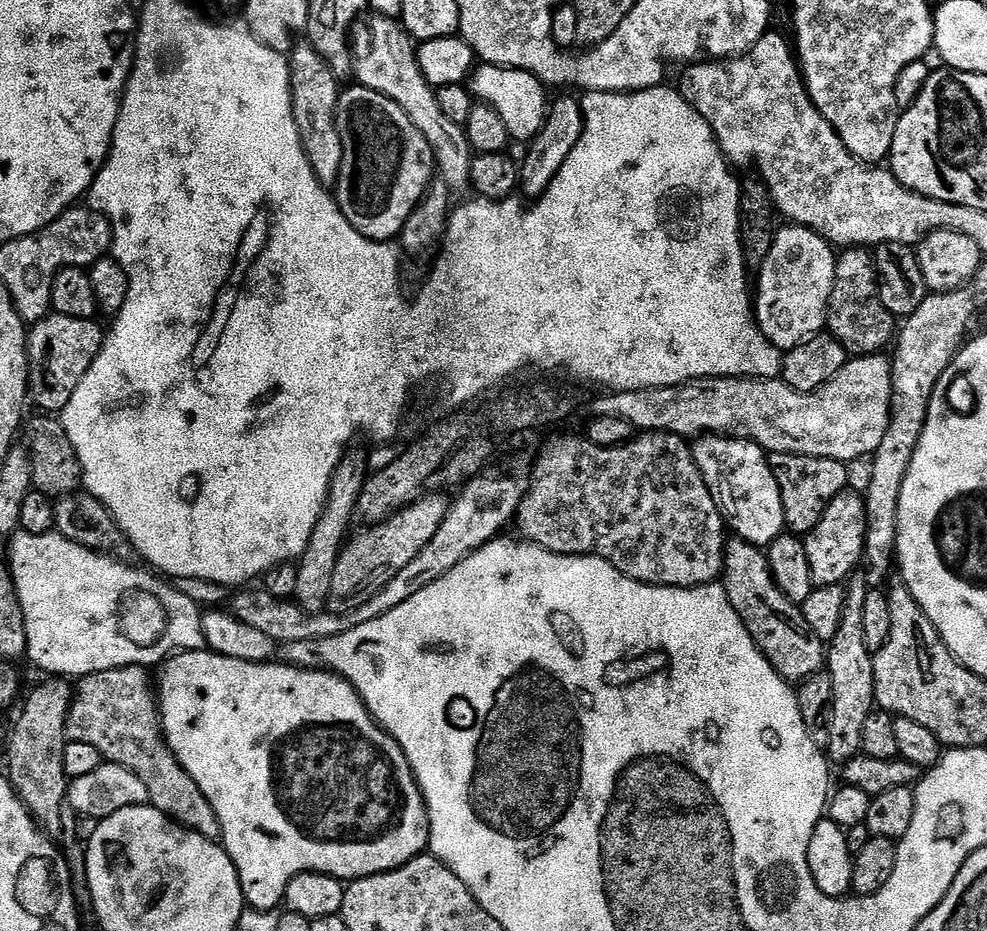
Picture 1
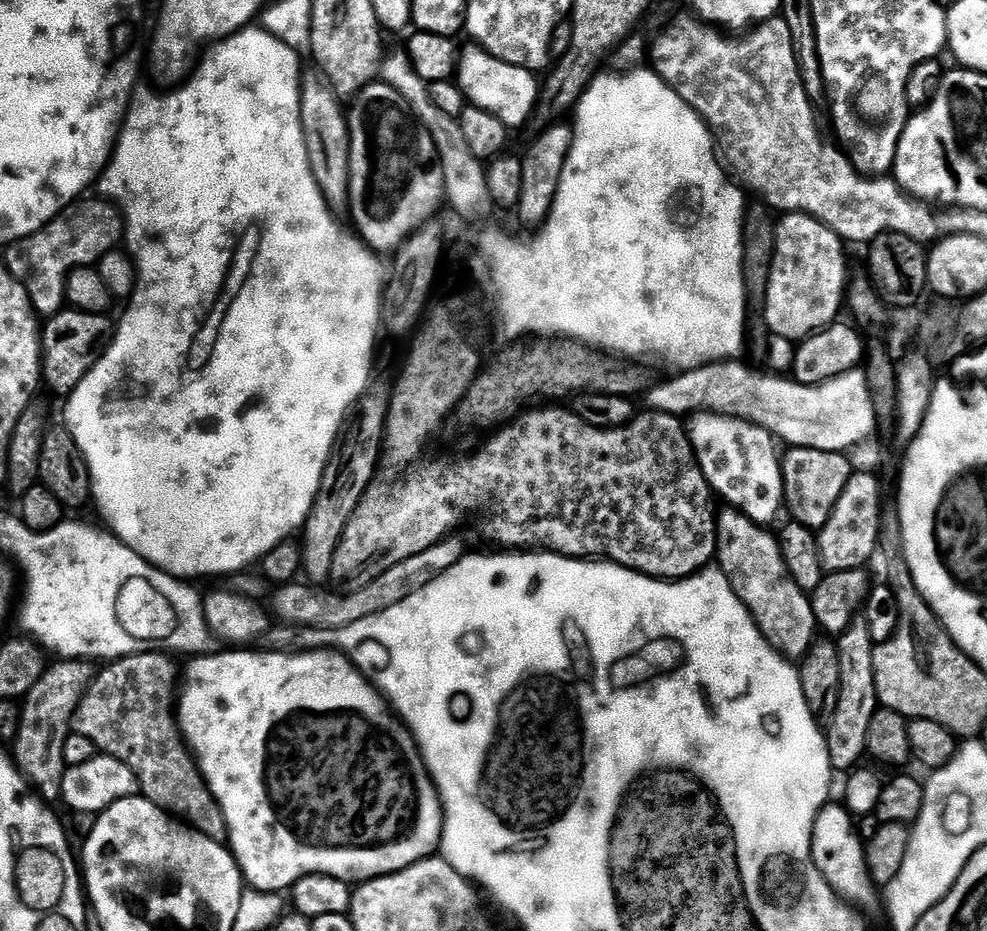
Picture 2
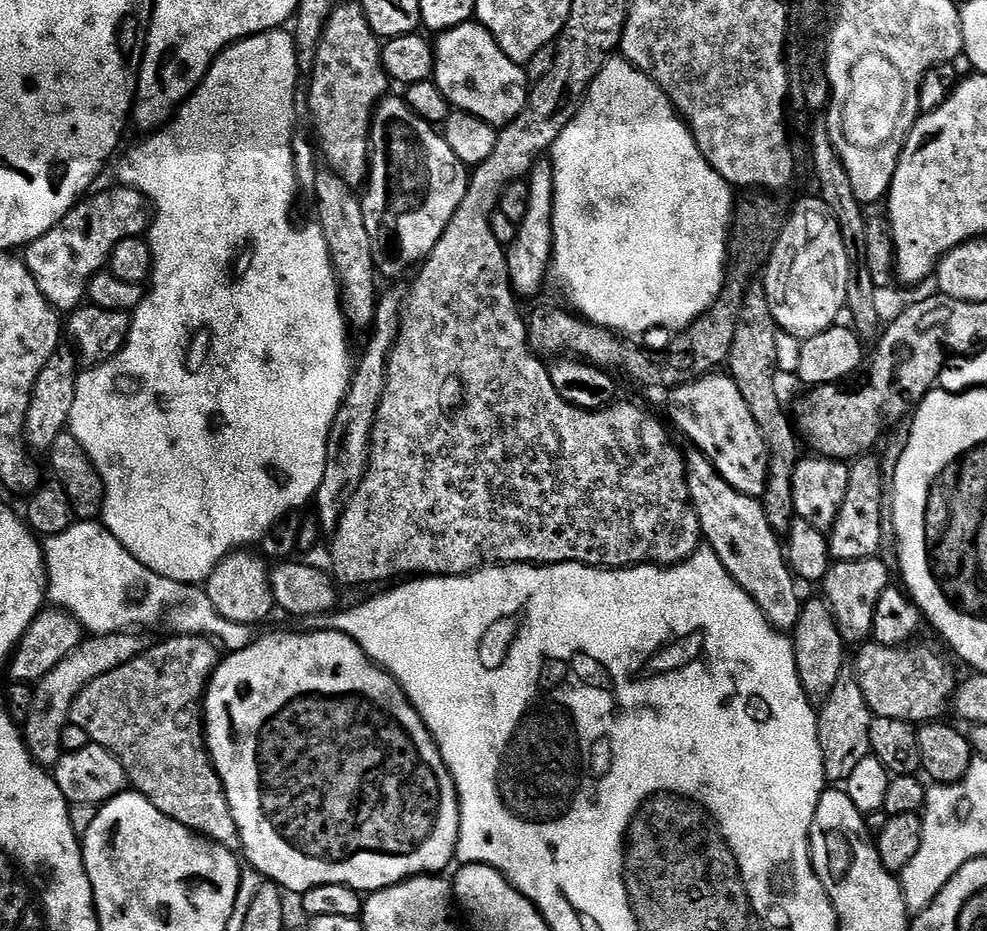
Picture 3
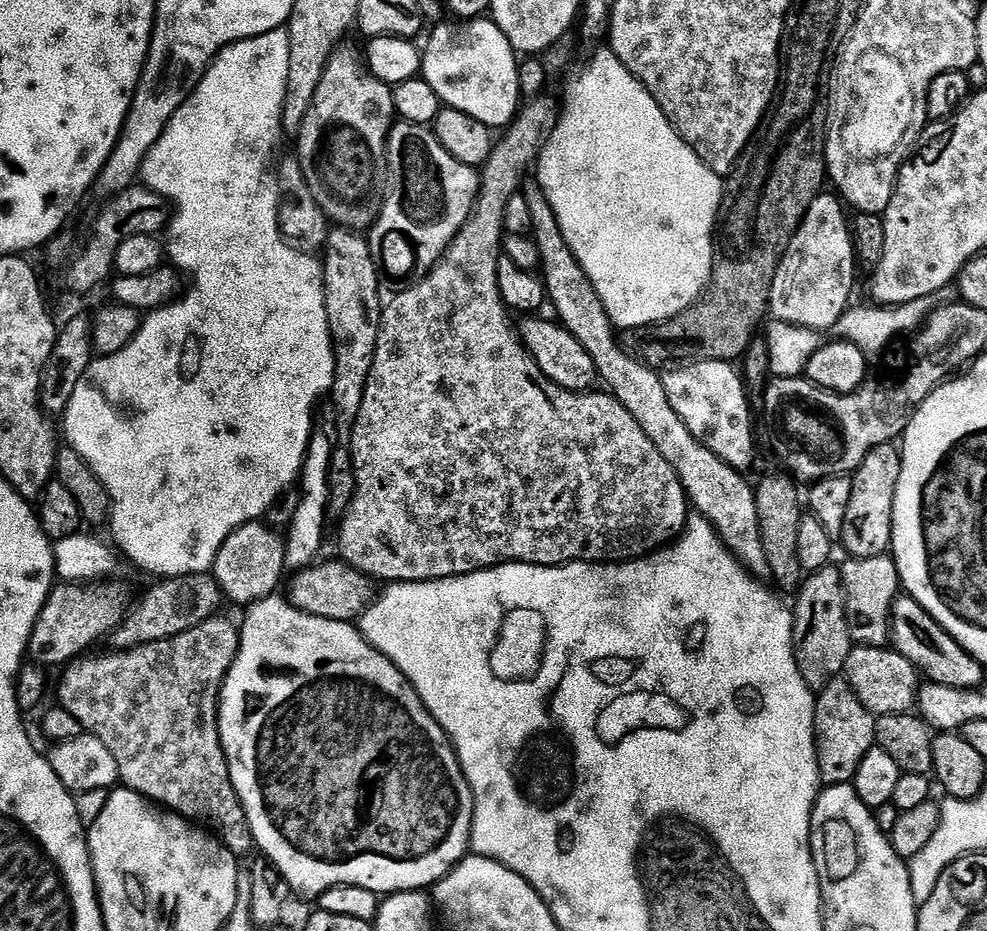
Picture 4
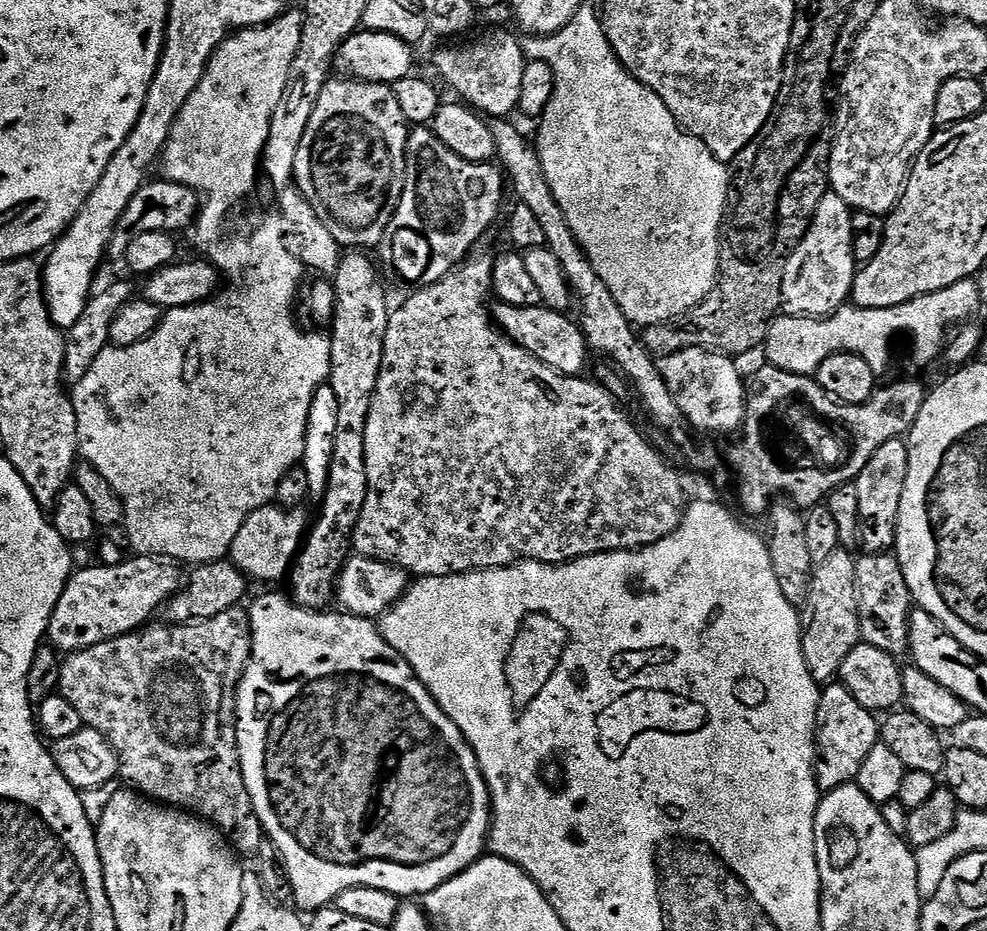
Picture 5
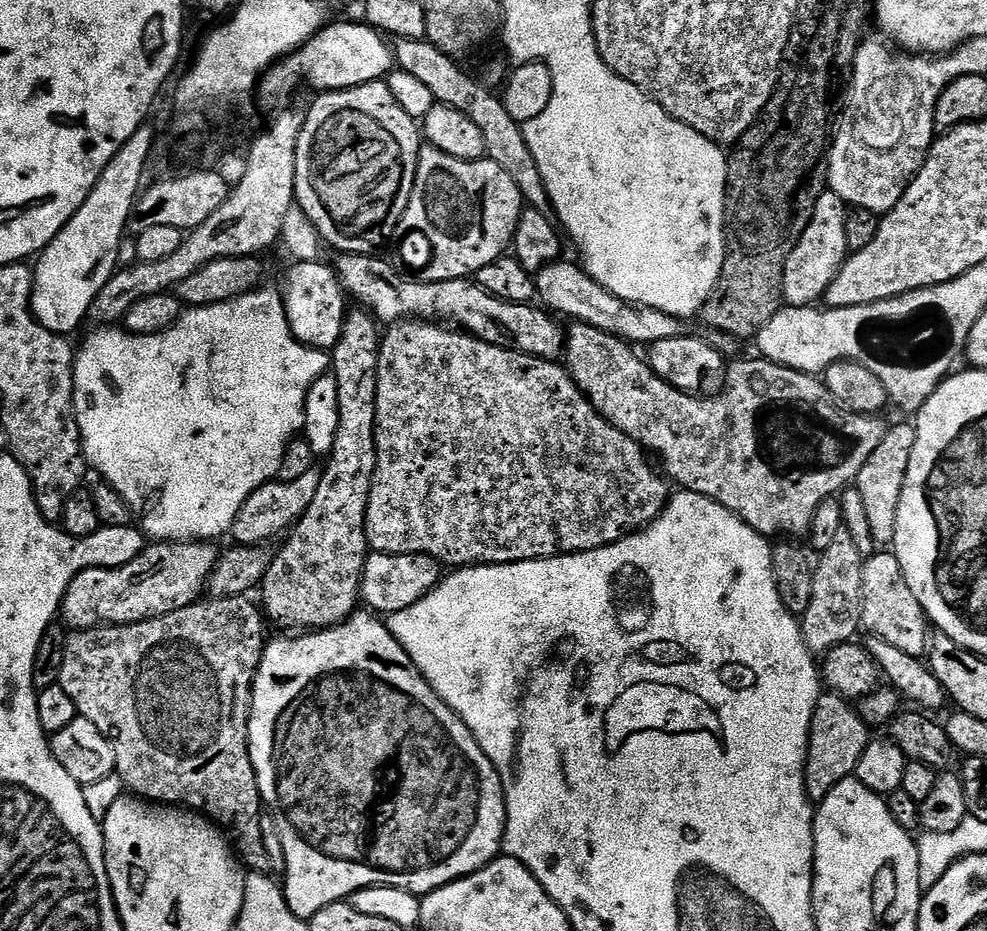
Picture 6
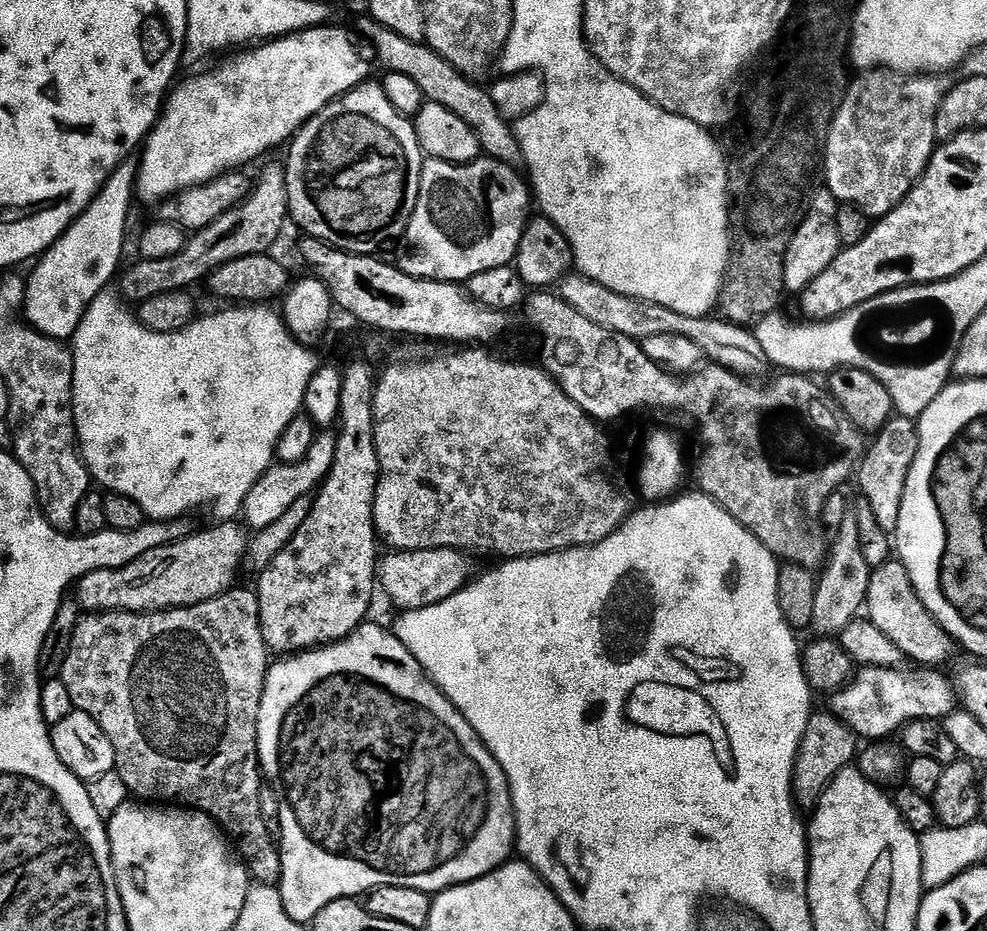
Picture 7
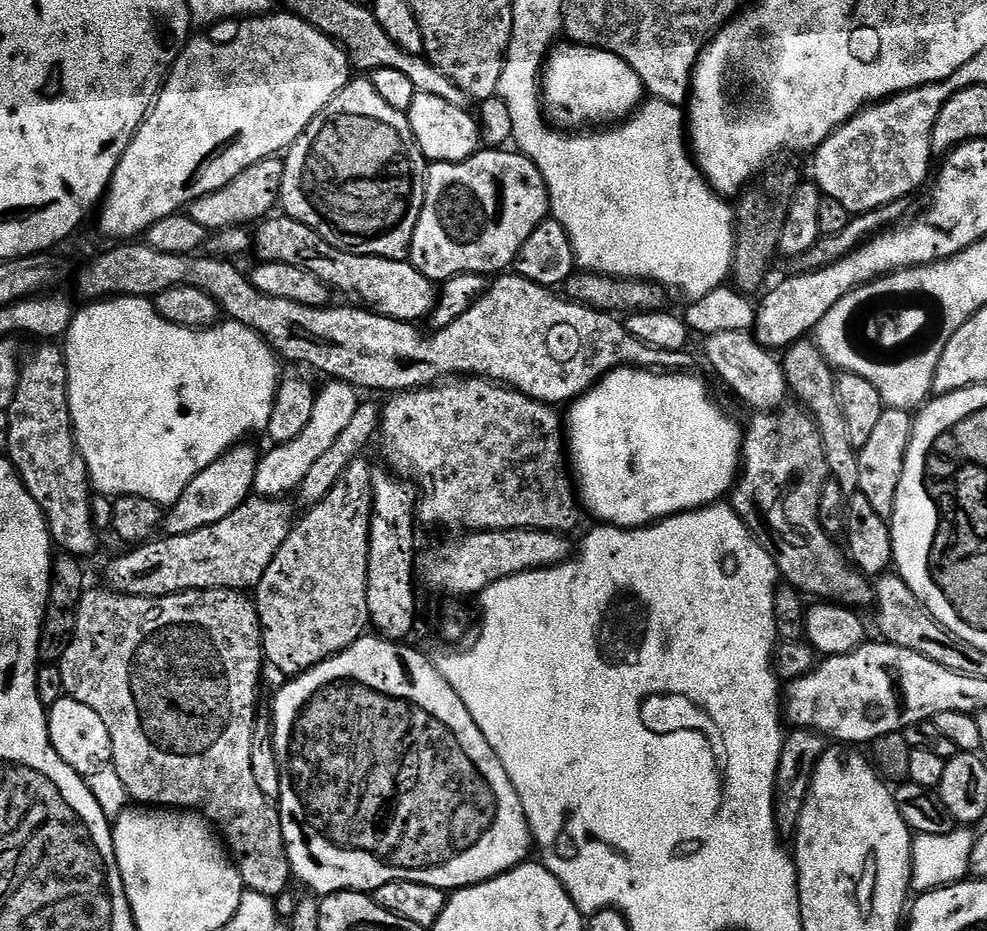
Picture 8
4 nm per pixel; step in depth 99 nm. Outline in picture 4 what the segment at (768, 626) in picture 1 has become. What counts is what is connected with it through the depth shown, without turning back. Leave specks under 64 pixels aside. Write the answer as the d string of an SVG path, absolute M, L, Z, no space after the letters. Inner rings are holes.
M542 194L528 196L530 202L530 218L532 232L538 250L540 251L539 271L542 273L544 291L547 303L552 304L556 311L555 319L563 324L564 329L594 358L597 377L603 387L630 414L634 414L634 422L642 426L646 438L658 446L658 454L666 458L684 487L691 507L703 516L712 528L720 535L720 540L735 556L739 564L743 564L753 576L764 578L769 575L766 562L766 550L762 550L762 534L758 526L758 506L756 505L756 490L743 471L731 468L718 454L714 454L674 414L674 406L670 406L670 398L666 398L664 381L657 369L649 366L643 359L630 356L620 345L614 335L612 319L606 314L602 300L594 290L590 278L586 278L586 270L574 258L574 254L566 246L566 238L562 238L562 230L558 226L558 218L550 206L550 202ZM536 195L536 196L535 196ZM544 271L544 272L543 272ZM613 332L613 336L612 336ZM605 384L605 385L604 385Z

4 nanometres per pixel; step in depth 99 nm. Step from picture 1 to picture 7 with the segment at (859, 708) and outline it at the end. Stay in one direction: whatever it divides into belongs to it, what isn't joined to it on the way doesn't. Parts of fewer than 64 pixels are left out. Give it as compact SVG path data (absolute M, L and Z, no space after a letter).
M813 711L812 717L806 722L806 734L802 734L800 749L794 762L792 775L792 798L797 809L815 809L817 802L828 788L828 783L849 767L857 759L858 737L852 729L847 728L831 711Z

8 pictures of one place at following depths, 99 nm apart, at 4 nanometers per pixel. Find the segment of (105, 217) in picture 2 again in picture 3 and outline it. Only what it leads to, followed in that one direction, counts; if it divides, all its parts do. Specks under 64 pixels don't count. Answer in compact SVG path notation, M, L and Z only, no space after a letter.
M115 187L108 188L97 196L89 195L81 199L76 207L66 213L62 222L55 224L50 231L42 234L42 238L38 238L23 249L22 259L34 278L34 282L38 284L38 290L42 292L46 302L61 314L71 314L85 303L88 283L100 272L105 271L114 246L118 246L118 242L131 236L143 237L148 231L148 225L152 222L153 209L148 199L137 188Z

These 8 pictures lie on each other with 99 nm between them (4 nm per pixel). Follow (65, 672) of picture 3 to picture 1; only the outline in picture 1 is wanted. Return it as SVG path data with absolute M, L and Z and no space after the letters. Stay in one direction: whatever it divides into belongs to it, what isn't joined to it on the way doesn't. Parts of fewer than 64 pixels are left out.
M48 678L45 681L45 684L38 685L29 696L27 693L19 705L20 717L16 724L14 720L8 737L6 775L17 798L24 803L33 820L48 836L56 838L59 837L60 823L64 820L64 812L66 813L70 783L64 774L64 745L69 742L66 722L74 688L64 678Z

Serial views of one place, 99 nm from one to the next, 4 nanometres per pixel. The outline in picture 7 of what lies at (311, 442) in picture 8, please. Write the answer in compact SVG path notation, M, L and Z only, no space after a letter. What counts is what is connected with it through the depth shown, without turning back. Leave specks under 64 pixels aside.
M320 434L317 435L316 441L310 446L306 456L298 462L293 464L273 463L272 467L265 472L264 477L250 490L250 494L246 494L242 516L247 527L259 530L270 526L270 522L278 522L278 518L282 518L282 514L286 514L286 510L290 510L290 506L294 506L294 502L298 502L298 498L315 493L331 470L335 453L336 436Z

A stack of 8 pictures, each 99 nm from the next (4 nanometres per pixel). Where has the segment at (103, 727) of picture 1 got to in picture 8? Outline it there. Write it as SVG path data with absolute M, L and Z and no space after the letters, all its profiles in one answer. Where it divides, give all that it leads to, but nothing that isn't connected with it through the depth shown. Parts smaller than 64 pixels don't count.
M107 587L96 588L85 591L84 597L80 599L80 603L76 608L76 628L72 632L72 638L68 641L63 656L59 657L58 667L62 674L62 682L64 683L64 691L70 698L74 698L78 702L82 702L82 706L90 706L90 710L94 710L94 714L98 714L98 718L102 718L102 722L106 722L106 730L110 730L110 742L112 743L112 762L111 766L116 768L119 778L122 778L129 797L137 805L140 806L163 806L165 808L183 808L185 810L195 810L200 815L208 819L209 824L218 829L219 835L222 837L231 859L235 860L236 868L240 872L240 877L244 883L245 889L250 892L257 892L258 894L266 894L273 898L280 898L280 895L288 888L288 883L293 883L294 877L292 874L292 867L288 861L288 851L284 845L282 838L282 826L280 825L280 813L277 805L258 788L255 782L254 769L251 765L252 754L252 739L256 733L256 722L258 713L256 713L256 695L260 692L260 671L266 668L266 661L264 659L264 645L260 635L260 616L256 613L255 603L251 599L248 600L243 591L234 588L219 588L218 590L202 590L201 592L179 592L178 594L170 594L169 596L131 596L125 592L116 592L109 590Z

